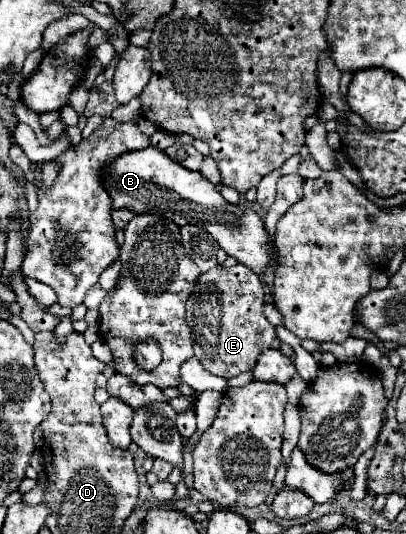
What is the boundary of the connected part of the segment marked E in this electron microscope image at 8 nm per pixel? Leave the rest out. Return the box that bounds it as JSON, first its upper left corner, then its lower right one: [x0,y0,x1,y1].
[186,264,276,378]

